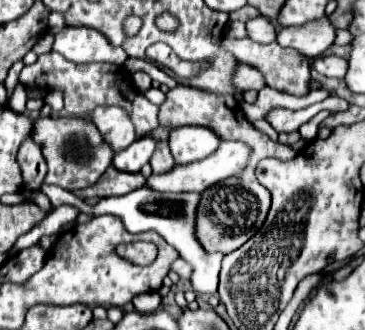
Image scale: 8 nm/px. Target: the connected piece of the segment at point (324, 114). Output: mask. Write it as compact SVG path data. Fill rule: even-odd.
M322 110L322 112L318 112L310 122L302 124L302 126L300 126L302 138L304 138L304 140L314 140L314 138L316 138L316 132L318 132L318 124L320 124L322 120L326 120L330 114L332 114L330 110Z

